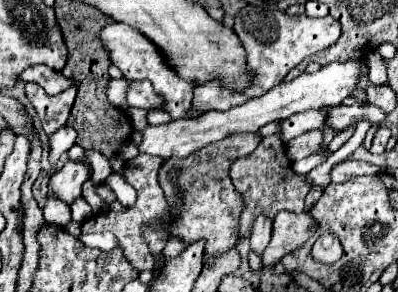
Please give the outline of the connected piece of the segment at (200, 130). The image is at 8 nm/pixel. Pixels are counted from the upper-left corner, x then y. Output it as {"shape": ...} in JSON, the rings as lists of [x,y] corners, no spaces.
{"shape":[[[351,59],[345,63],[329,63],[325,67],[321,67],[317,73],[303,73],[293,81],[285,81],[279,85],[277,93],[275,89],[269,89],[267,93],[263,93],[261,97],[249,99],[243,105],[235,105],[229,111],[207,111],[197,119],[175,119],[167,125],[157,125],[157,127],[147,127],[143,131],[143,143],[139,147],[141,153],[149,153],[149,155],[157,155],[161,159],[169,159],[169,157],[187,157],[189,153],[211,145],[219,139],[225,139],[227,135],[233,133],[255,133],[259,131],[263,125],[271,123],[271,121],[283,121],[295,113],[303,113],[309,109],[319,109],[325,105],[339,105],[347,95],[345,87],[347,81],[351,85],[351,93],[357,87],[357,81],[361,77],[361,69],[363,63],[367,63],[367,59]]]}

